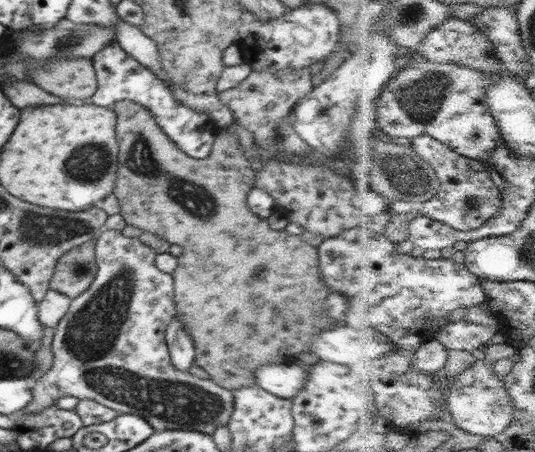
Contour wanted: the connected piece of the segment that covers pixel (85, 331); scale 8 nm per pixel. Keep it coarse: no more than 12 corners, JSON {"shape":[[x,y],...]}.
{"shape":[[103,229],[18,414],[60,397],[155,431],[227,426],[232,392],[176,369],[173,275]]}

